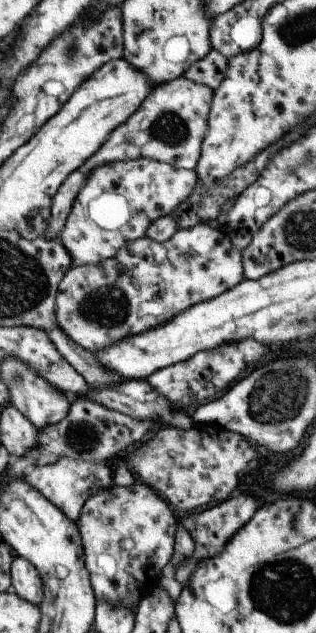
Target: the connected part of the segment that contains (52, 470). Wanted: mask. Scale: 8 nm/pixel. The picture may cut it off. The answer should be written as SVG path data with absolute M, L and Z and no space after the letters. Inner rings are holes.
M61 457L53 464L36 465L34 470L24 476L23 480L48 500L63 516L70 521L76 521L80 510L88 498L101 489L112 486L112 466L106 463L90 463Z

